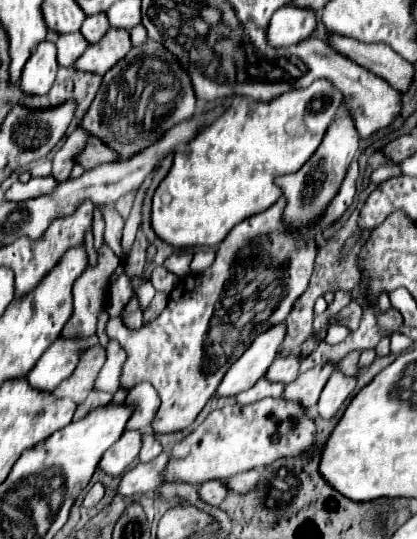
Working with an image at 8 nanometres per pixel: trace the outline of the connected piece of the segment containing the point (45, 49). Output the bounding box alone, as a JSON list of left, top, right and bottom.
[20,41,58,97]

